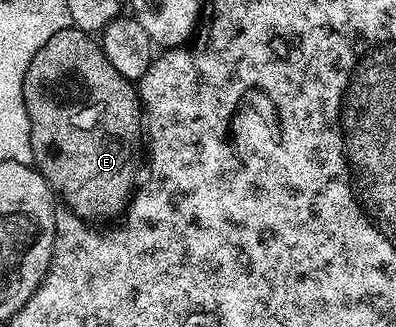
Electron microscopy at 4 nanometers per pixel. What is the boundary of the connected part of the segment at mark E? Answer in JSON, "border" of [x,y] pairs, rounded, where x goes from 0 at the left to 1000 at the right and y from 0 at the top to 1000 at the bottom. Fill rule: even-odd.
{"border":[[[182,76],[159,98],[139,98],[139,110],[129,110],[129,122],[119,122],[119,135],[109,135],[109,147],[98,147],[98,159],[88,159],[88,171],[78,183],[78,196],[68,208],[68,220],[58,232],[58,318],[68,343],[68,367],[73,370],[73,413],[78,416],[78,465],[83,468],[83,508],[104,535],[109,550],[134,578],[136,596],[184,651],[197,654],[202,667],[212,667],[227,685],[255,685],[245,679],[265,679],[273,667],[303,670],[318,651],[321,633],[341,590],[341,572],[348,566],[346,544],[346,468],[361,459],[361,327],[351,297],[351,275],[328,242],[301,232],[283,220],[263,220],[265,226],[235,226],[235,214],[225,202],[215,202],[215,177],[225,177],[237,165],[247,183],[263,180],[265,162],[260,147],[232,101],[215,92],[199,92]]]}

